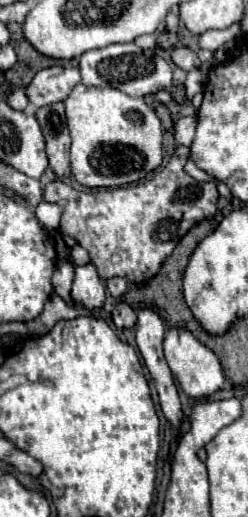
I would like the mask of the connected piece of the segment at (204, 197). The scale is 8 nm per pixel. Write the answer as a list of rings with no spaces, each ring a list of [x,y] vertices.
[[[178,146],[166,168],[158,170],[152,180],[136,186],[80,192],[62,180],[50,182],[44,190],[44,200],[56,202],[64,208],[60,232],[74,238],[96,262],[102,280],[122,276],[128,282],[140,284],[150,280],[162,266],[164,258],[172,254],[180,238],[200,220],[212,218],[218,210],[218,190],[214,182],[198,182],[184,172],[190,156],[186,146]]]

